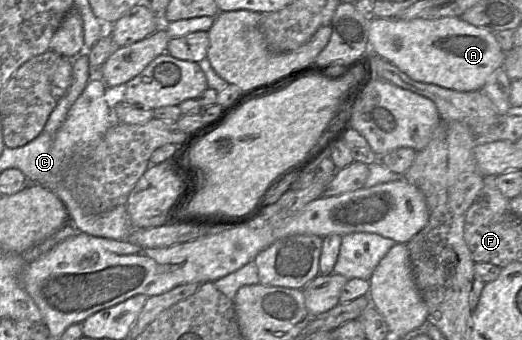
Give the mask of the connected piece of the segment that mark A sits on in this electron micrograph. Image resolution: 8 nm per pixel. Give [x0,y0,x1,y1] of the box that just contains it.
[368,17,505,92]

